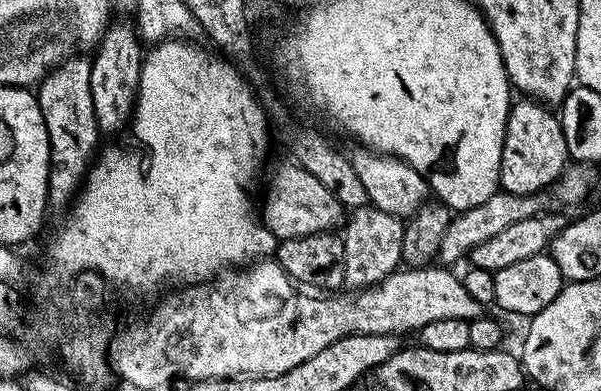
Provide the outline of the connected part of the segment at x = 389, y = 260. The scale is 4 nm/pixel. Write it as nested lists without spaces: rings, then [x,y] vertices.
[[[370,204],[350,211],[342,227],[341,237],[345,244],[343,281],[352,291],[358,292],[366,290],[368,286],[376,286],[378,282],[400,269],[403,262],[404,225],[404,219],[389,216],[389,212],[381,212]]]

